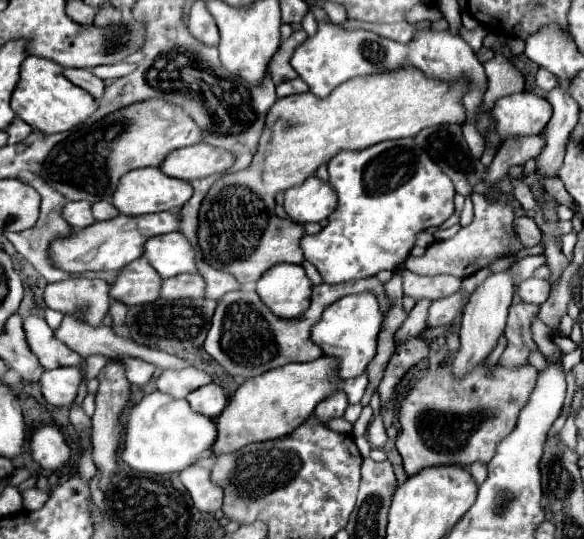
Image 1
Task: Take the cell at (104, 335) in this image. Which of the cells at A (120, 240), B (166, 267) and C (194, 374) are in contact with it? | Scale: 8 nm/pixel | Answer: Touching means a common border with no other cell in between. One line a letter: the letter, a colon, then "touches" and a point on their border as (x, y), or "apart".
A: apart
B: apart
C: touches (180, 369)

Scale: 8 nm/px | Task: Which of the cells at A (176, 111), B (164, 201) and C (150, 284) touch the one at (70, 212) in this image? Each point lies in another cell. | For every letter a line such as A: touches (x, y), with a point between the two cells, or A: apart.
A: touches (81, 200)
B: apart
C: apart

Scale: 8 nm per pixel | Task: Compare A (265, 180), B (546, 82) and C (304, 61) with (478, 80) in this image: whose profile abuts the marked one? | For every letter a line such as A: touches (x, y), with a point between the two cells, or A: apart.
A: touches (446, 79)
B: apart
C: touches (406, 53)

